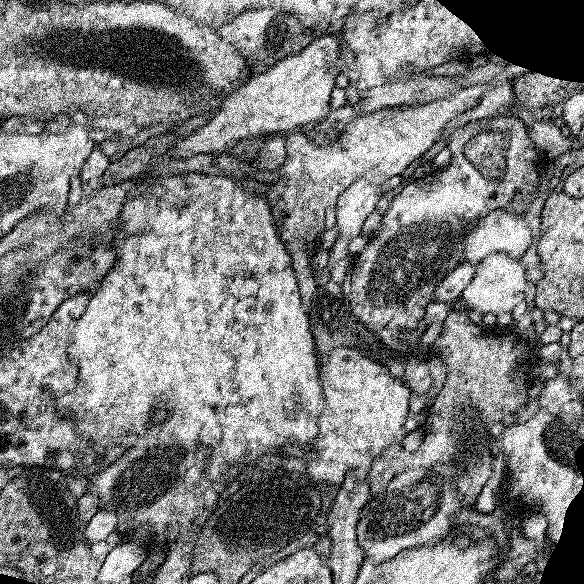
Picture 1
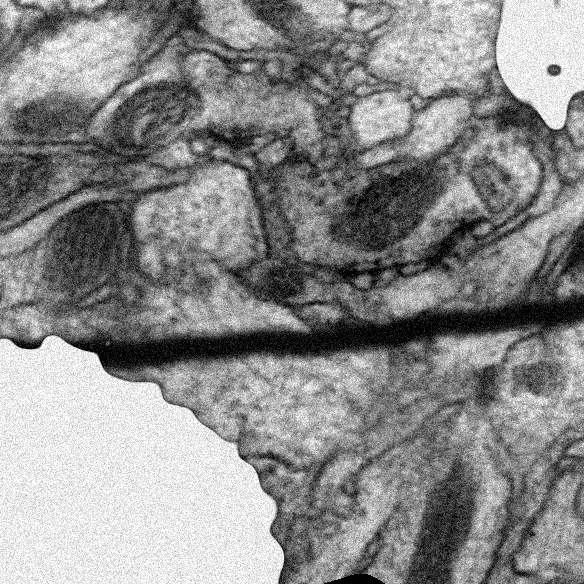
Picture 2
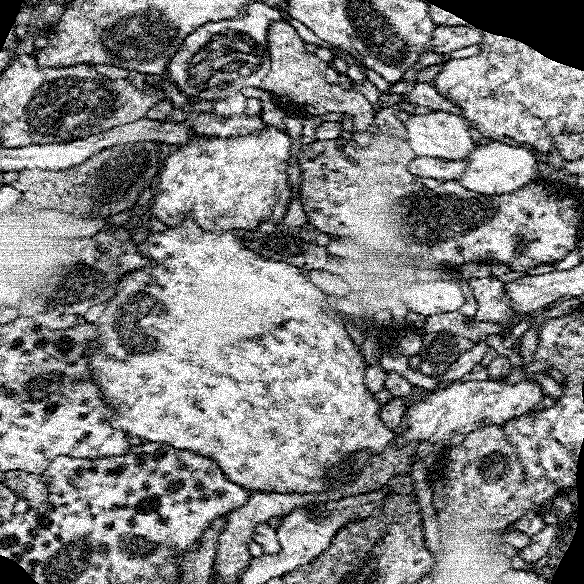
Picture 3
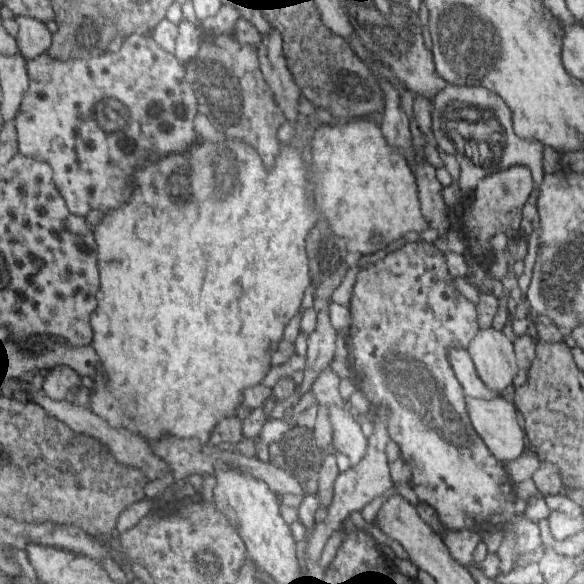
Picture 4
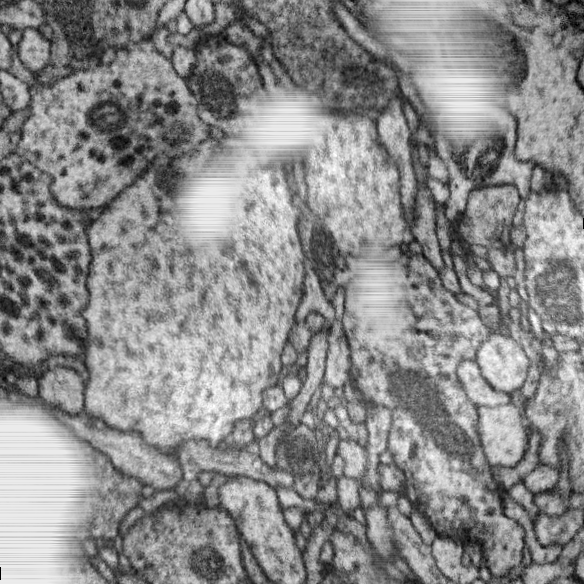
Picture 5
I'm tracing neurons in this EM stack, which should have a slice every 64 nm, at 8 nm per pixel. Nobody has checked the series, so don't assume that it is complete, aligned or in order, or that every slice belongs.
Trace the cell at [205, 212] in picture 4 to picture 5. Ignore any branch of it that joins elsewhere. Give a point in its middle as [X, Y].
[202, 259]

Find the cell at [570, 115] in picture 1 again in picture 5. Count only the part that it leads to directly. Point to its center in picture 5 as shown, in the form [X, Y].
[447, 552]

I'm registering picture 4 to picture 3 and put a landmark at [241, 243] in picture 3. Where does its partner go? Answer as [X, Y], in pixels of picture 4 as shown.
[319, 230]

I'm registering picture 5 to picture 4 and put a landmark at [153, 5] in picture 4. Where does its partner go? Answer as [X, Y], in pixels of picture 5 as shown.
[149, 13]

